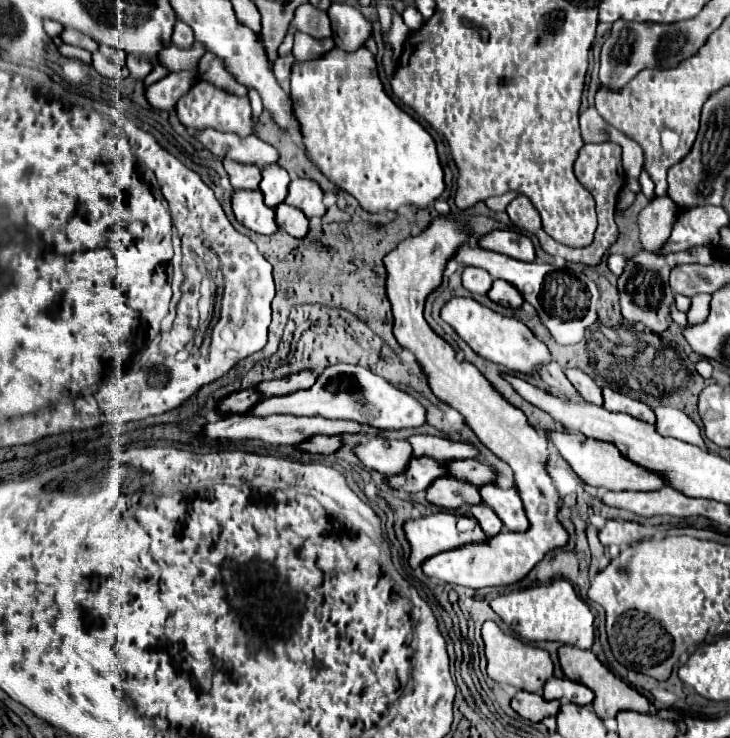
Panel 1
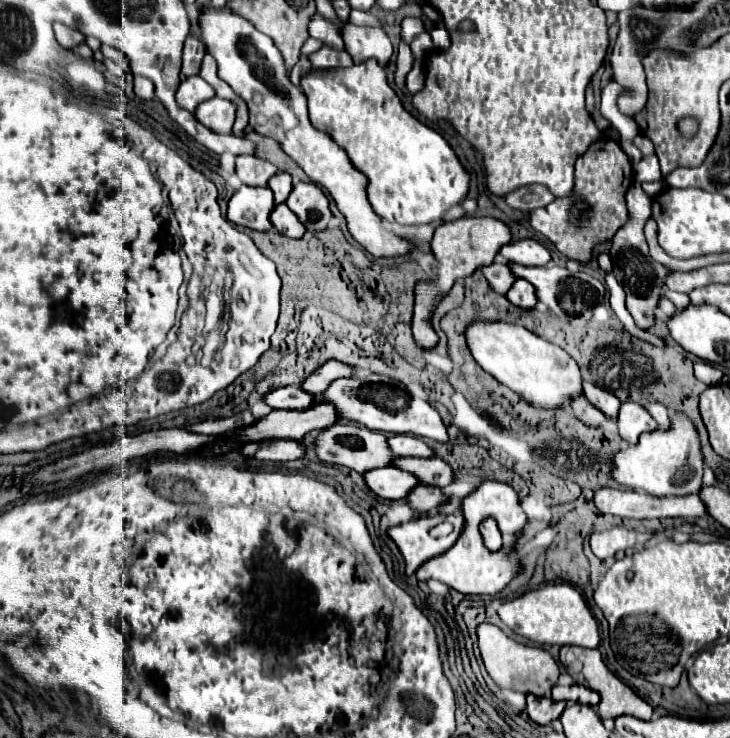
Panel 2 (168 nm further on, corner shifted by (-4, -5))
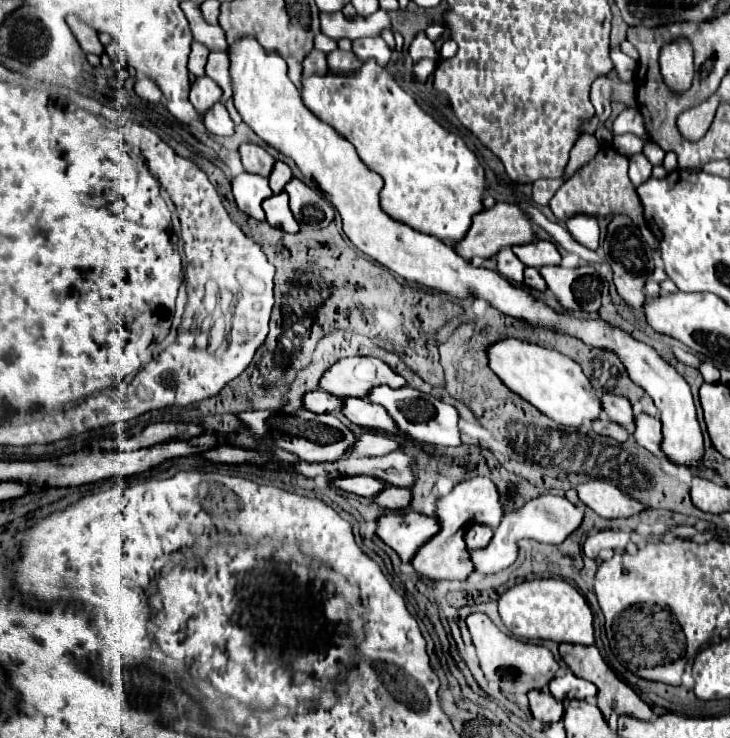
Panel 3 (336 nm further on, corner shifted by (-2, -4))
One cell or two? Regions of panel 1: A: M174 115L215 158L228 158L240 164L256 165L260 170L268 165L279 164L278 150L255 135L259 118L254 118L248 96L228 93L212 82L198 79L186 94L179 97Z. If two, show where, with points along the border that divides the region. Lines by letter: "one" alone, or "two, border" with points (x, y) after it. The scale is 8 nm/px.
A: two, border (193, 132), (195, 130), (214, 129), (241, 136), (254, 134)

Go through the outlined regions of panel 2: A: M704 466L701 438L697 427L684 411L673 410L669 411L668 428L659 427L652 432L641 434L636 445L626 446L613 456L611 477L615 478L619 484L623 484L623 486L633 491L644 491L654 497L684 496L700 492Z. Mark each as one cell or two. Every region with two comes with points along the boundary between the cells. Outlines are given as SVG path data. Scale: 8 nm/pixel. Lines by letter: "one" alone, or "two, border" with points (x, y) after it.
A: one

